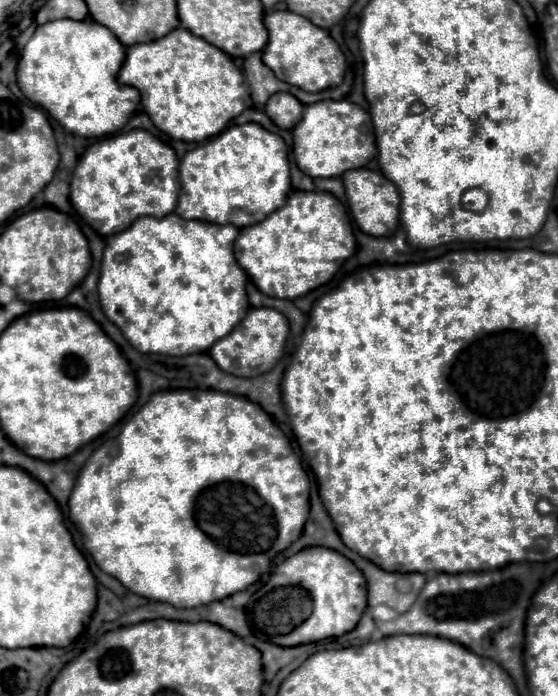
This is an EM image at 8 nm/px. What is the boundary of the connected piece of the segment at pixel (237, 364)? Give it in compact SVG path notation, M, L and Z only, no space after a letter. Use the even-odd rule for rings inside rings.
M270 307L250 309L248 315L240 321L240 325L234 327L232 333L228 333L224 339L212 345L210 357L226 373L238 377L256 377L270 371L276 365L276 361L282 357L286 337L288 337L288 319L282 313Z

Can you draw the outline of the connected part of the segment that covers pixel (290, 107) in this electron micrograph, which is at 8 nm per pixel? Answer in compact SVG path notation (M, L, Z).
M274 93L264 111L266 115L280 127L280 129L292 129L298 121L300 121L300 115L302 115L302 103L290 95L290 93Z

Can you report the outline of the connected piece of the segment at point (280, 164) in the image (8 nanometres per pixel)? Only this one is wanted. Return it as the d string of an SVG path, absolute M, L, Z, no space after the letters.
M258 123L230 125L214 139L188 151L178 171L182 193L178 197L176 215L184 219L246 227L260 223L282 207L290 193L286 143Z

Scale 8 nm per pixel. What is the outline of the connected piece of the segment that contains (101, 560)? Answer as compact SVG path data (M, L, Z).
M180 389L180 391L154 393L152 399L122 427L122 431L114 439L106 441L92 453L92 457L82 467L76 479L68 507L70 507L70 521L78 527L84 549L92 555L92 559L104 573L116 577L126 589L130 589L140 597L146 597L150 601L170 603L178 609L192 609L198 605L220 601L238 591L244 591L248 585L256 583L262 577L262 571L268 573L272 559L284 549L288 549L304 529L310 509L308 489L310 481L306 471L302 469L300 457L292 451L286 435L276 427L272 417L260 405L244 397L212 389Z

